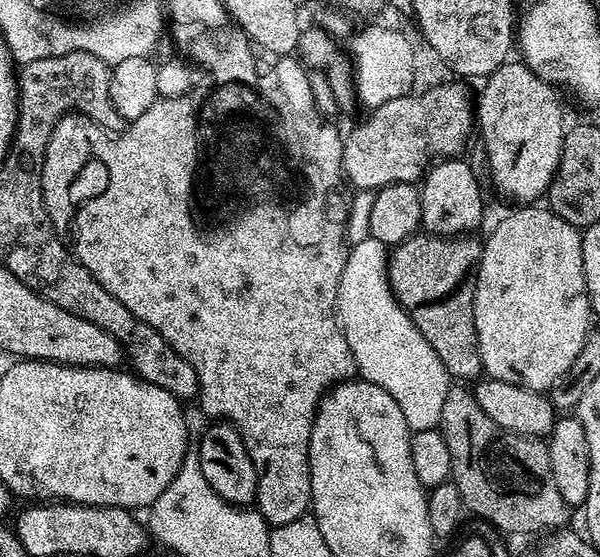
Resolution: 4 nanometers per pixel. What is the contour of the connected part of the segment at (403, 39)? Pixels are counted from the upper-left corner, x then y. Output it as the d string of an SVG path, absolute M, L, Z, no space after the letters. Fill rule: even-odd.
M374 23L358 32L350 43L350 59L354 68L355 96L359 104L363 103L366 109L373 109L384 105L384 101L396 101L396 97L402 97L413 90L413 83L416 82L414 73L412 41L408 41L405 32L397 28L385 27L381 23Z

